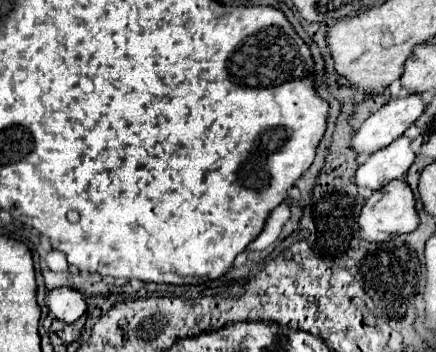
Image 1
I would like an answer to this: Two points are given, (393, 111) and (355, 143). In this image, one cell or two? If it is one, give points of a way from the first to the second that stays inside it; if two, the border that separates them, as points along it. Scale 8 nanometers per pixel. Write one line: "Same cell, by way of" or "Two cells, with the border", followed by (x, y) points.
Same cell, by way of (376, 125)

